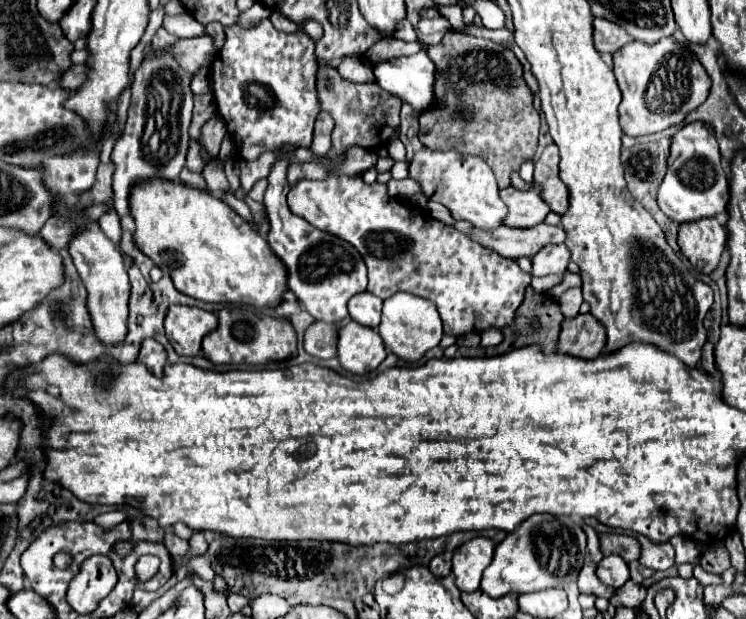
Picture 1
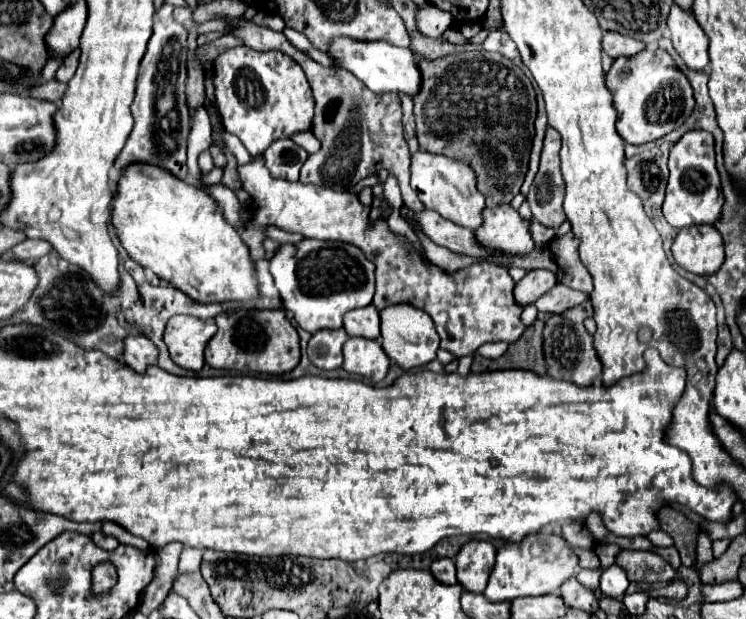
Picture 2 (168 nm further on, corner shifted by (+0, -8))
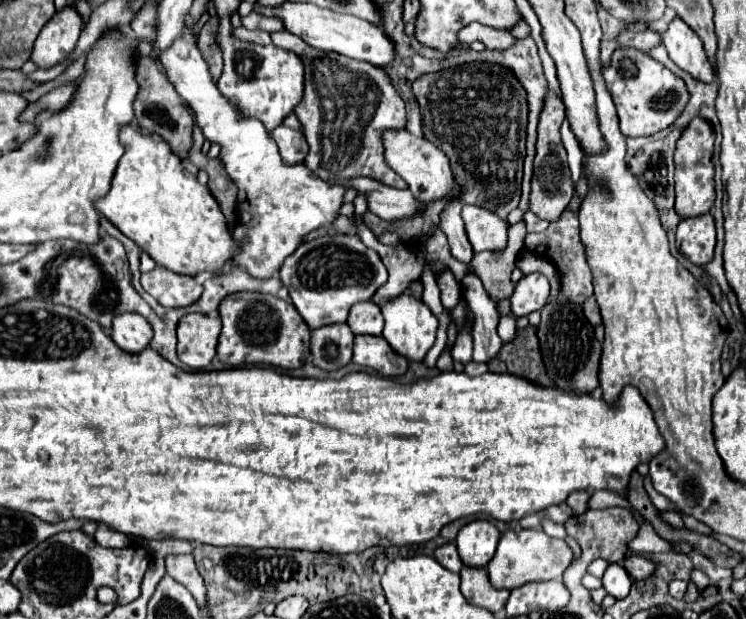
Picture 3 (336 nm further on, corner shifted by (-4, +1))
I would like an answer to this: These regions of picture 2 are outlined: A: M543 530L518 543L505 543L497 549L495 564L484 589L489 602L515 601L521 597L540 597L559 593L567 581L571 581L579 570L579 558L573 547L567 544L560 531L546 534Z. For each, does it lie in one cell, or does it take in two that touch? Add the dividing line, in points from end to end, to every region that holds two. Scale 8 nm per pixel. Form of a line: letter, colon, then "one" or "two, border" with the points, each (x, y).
A: one

